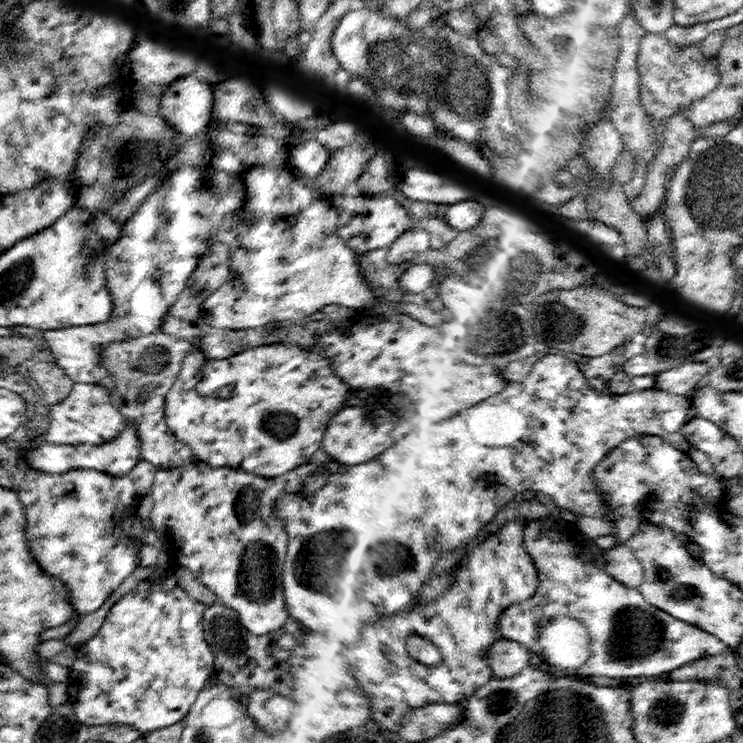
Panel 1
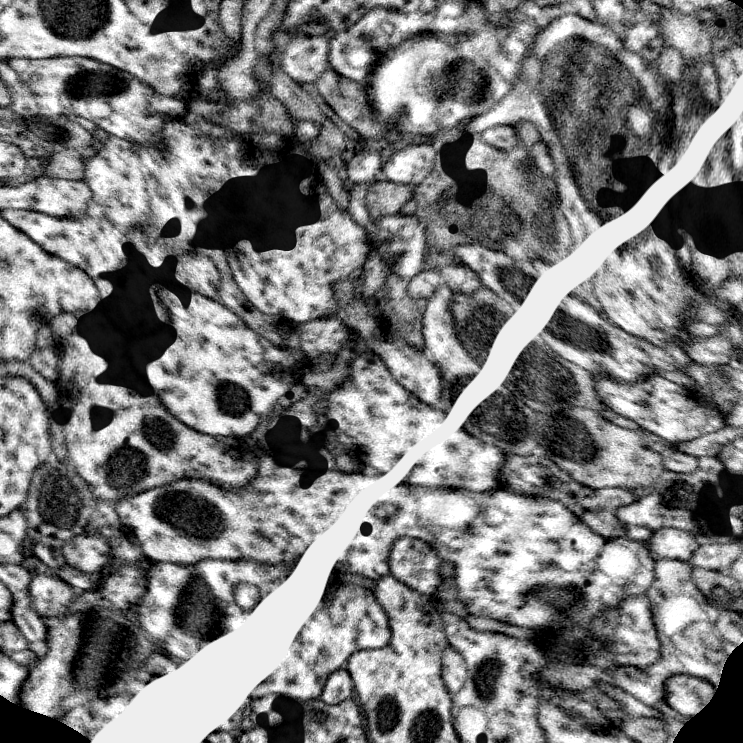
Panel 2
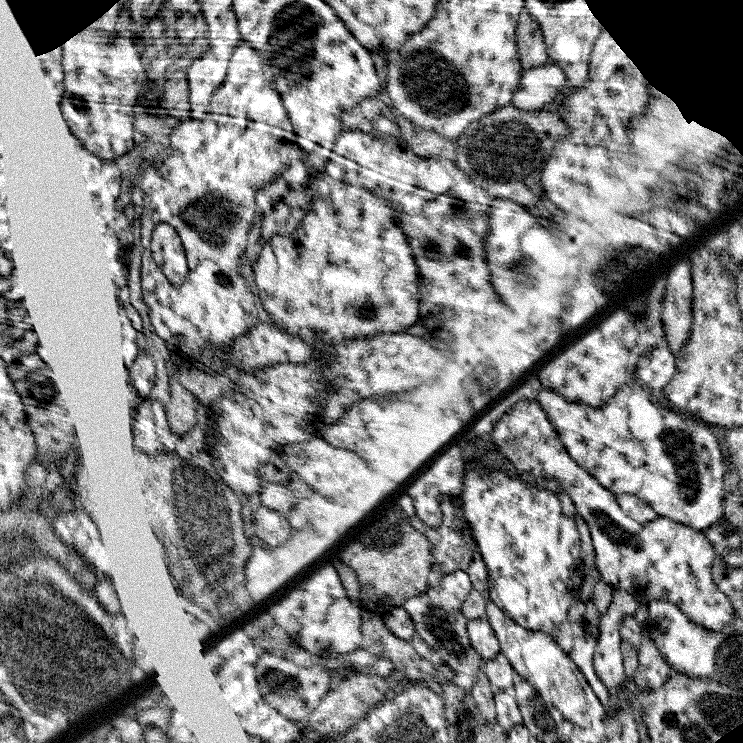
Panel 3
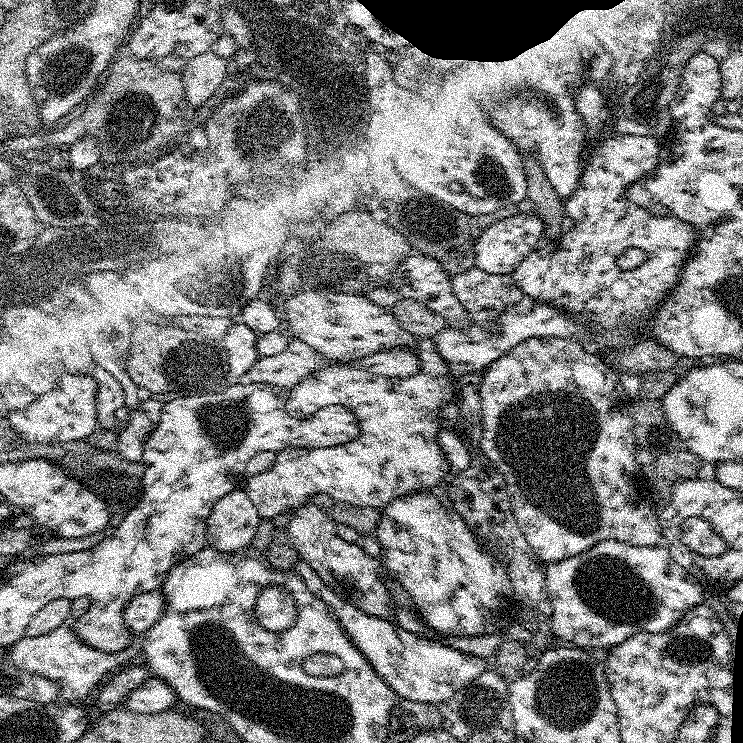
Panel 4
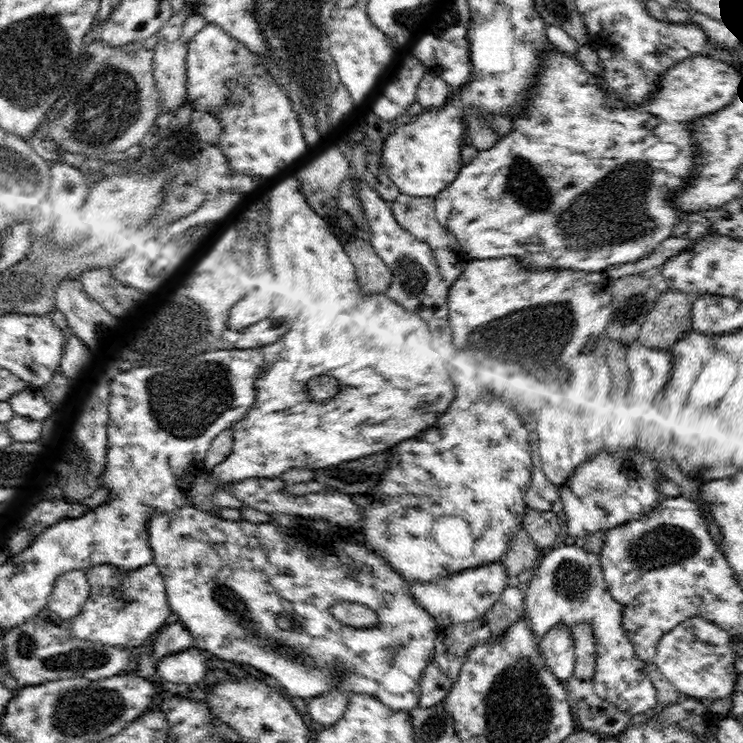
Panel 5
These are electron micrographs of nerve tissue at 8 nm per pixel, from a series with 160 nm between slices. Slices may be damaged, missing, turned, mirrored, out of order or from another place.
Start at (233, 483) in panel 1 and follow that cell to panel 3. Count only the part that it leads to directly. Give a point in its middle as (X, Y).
(442, 209)

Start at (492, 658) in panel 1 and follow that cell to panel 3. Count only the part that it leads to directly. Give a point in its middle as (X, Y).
(657, 366)

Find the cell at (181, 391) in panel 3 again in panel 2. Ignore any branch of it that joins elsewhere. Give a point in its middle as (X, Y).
(380, 199)

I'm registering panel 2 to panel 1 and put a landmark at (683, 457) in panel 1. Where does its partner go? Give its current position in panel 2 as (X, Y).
(605, 616)

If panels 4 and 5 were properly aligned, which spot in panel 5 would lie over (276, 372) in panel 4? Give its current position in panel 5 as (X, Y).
(259, 337)

